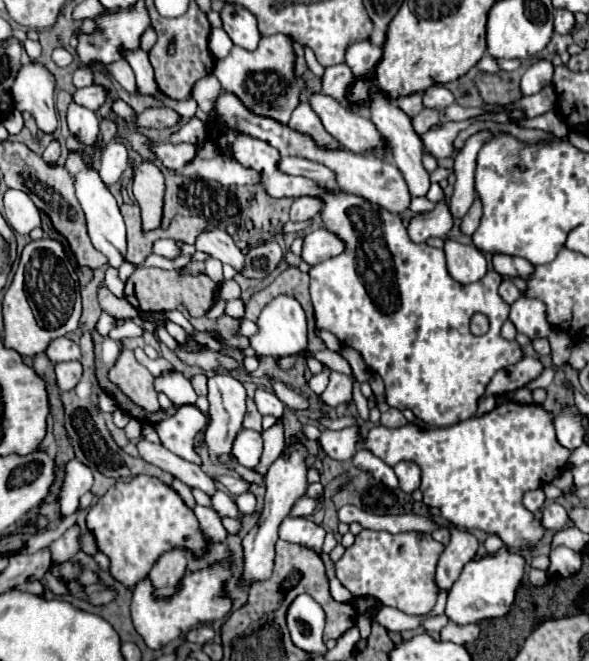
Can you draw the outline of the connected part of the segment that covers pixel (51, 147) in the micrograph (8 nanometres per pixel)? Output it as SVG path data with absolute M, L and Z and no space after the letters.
M53 139L53 141L47 145L47 149L45 149L45 153L43 153L43 159L45 159L47 163L57 163L59 157L61 157L61 145L59 145L57 139Z

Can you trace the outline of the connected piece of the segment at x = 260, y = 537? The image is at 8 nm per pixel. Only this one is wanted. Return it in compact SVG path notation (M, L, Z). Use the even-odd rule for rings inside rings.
M293 437L293 443L287 445L285 453L289 453L289 459L281 455L271 469L267 471L265 485L267 485L267 495L265 495L265 507L261 511L261 517L257 525L243 537L243 577L241 585L253 585L257 581L265 581L271 577L273 571L273 559L275 559L275 541L279 539L279 525L283 519L289 515L293 503L305 495L307 491L307 467L305 467L305 447L299 445L299 439Z

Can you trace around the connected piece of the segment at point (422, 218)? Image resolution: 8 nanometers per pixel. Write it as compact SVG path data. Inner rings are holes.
M441 199L433 211L415 215L407 227L411 241L425 243L429 237L445 237L453 227L451 213L447 209L447 201Z

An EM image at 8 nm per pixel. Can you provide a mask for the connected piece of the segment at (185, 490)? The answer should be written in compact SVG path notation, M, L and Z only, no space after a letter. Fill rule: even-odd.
M175 479L171 487L181 495L181 499L185 501L185 505L187 505L187 507L191 507L191 509L195 507L195 499L193 499L193 495L191 495L191 489L189 489L183 481L177 481L177 479Z

